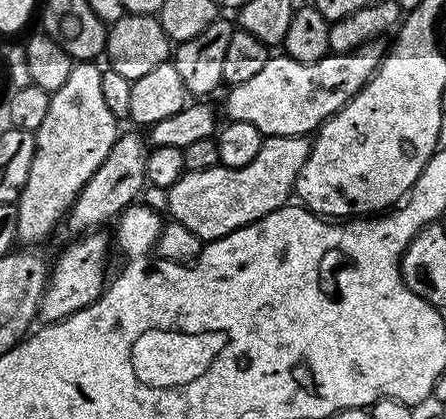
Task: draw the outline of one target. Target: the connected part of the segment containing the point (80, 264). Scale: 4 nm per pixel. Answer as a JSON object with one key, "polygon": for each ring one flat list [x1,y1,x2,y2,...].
{"polygon":[[97,231,82,236,74,245,69,245,54,260,49,274,49,284,45,286,45,294,37,308,37,321,41,323,52,323,62,321,75,311,87,307,96,297,101,296,102,289,107,284,105,277,105,260,111,253,111,241]]}

